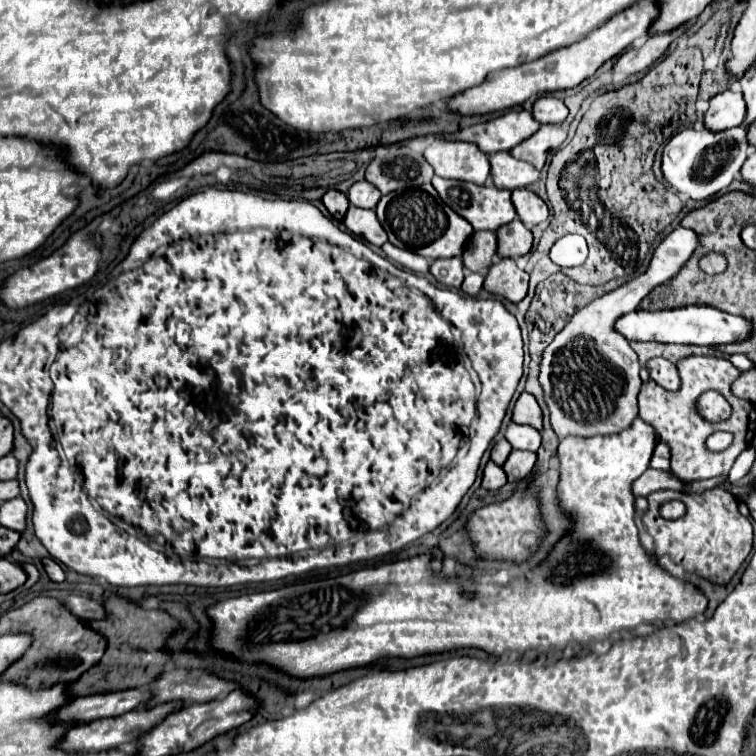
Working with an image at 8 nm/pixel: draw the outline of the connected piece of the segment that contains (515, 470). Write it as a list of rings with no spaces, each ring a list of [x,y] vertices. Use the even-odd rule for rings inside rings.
[[[513,449],[511,455],[509,455],[509,459],[507,459],[505,465],[503,465],[509,481],[521,481],[521,479],[525,479],[525,477],[531,473],[531,469],[533,469],[535,459],[537,459],[537,457],[535,457],[535,453],[531,453],[531,451]]]

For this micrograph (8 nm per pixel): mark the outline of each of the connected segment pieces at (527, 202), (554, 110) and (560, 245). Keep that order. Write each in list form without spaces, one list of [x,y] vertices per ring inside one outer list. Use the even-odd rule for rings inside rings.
[[[515,189],[513,191],[513,205],[515,205],[517,217],[529,229],[533,229],[535,225],[539,225],[541,221],[545,221],[549,217],[549,207],[545,205],[545,201],[529,189]]]
[[[539,97],[533,105],[533,117],[541,125],[543,123],[553,123],[553,125],[563,123],[567,119],[567,113],[569,113],[567,105],[555,97]]]
[[[579,235],[561,237],[549,251],[549,259],[559,267],[577,267],[587,259],[587,243]]]

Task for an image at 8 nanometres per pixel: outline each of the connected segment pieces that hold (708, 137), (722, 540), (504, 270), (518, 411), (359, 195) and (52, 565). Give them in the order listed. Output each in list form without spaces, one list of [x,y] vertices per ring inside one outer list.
[[[695,123],[685,127],[671,141],[665,145],[663,151],[663,177],[667,185],[691,199],[707,199],[731,185],[731,181],[739,175],[751,145],[747,141],[747,129],[743,125],[725,129],[725,131],[711,131],[703,123]]]
[[[715,487],[703,495],[681,495],[687,513],[681,519],[645,521],[643,529],[653,537],[655,551],[651,557],[659,561],[667,555],[673,563],[683,565],[687,573],[695,573],[715,585],[725,585],[737,573],[741,563],[753,549],[753,527],[737,509],[733,493]]]
[[[501,259],[495,265],[491,265],[483,289],[511,303],[519,303],[527,295],[527,283],[529,275],[521,271],[513,259]]]
[[[523,391],[519,395],[519,399],[513,407],[513,421],[533,425],[535,429],[541,431],[541,409],[539,409],[539,405],[531,393]]]
[[[359,181],[359,183],[353,183],[351,185],[347,197],[349,197],[349,203],[355,205],[355,207],[375,209],[375,205],[381,199],[381,191],[375,189],[369,181]]]
[[[47,557],[47,559],[43,559],[43,565],[45,565],[45,571],[47,571],[51,581],[55,581],[55,583],[63,583],[65,581],[65,571],[55,559]]]

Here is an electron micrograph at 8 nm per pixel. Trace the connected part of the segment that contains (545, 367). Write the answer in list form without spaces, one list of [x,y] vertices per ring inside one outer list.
[[[673,229],[653,251],[647,271],[617,289],[581,307],[557,333],[543,353],[539,381],[551,411],[551,427],[559,437],[613,435],[631,427],[637,419],[637,393],[641,389],[641,365],[629,341],[615,329],[615,321],[637,309],[639,301],[663,281],[669,281],[691,257],[697,235],[691,229]]]

